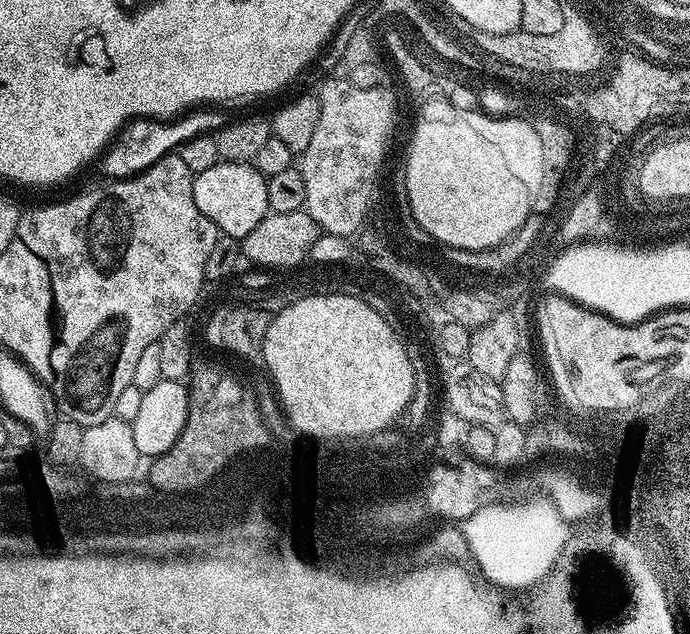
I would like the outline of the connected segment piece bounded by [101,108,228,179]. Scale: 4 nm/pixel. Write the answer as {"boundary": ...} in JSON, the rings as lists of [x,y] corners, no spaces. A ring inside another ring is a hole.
{"boundary":[[[204,108],[196,111],[183,115],[180,118],[182,120],[177,119],[165,123],[168,125],[164,128],[161,128],[159,119],[151,117],[137,117],[135,120],[125,123],[120,132],[117,133],[113,144],[103,153],[101,162],[103,161],[102,168],[106,174],[105,177],[107,179],[124,179],[144,172],[158,158],[169,155],[190,138],[213,133],[228,122],[228,117],[220,112],[221,109]]]}

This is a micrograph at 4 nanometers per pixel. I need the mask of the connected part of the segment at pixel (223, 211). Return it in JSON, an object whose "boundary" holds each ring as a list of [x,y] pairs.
{"boundary":[[[225,160],[221,163],[210,166],[210,170],[202,170],[193,175],[194,182],[194,202],[198,202],[198,210],[214,222],[214,226],[223,235],[243,238],[262,222],[262,218],[268,215],[268,203],[266,202],[266,177],[259,170],[253,168],[251,163],[237,162],[234,160]]]}

